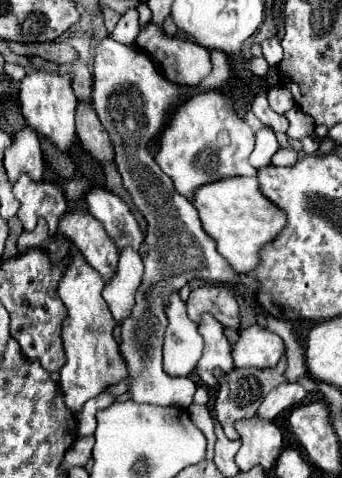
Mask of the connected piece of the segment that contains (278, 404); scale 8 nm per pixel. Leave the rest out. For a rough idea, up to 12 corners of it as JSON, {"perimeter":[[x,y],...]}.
{"perimeter":[[297,382],[279,384],[265,396],[259,416],[277,418],[305,398]]}

